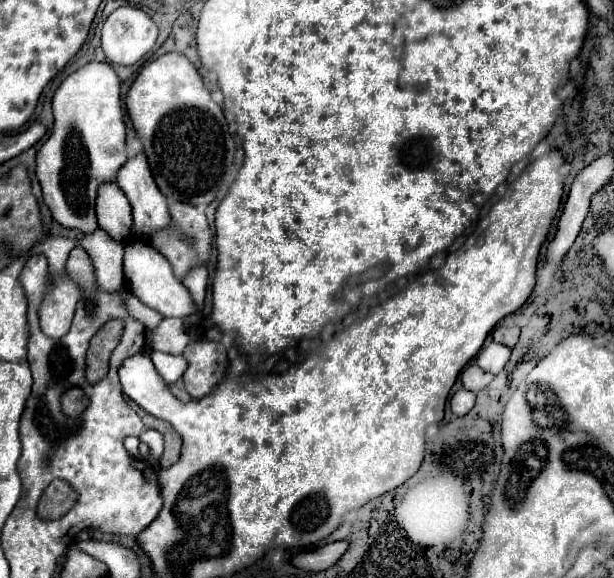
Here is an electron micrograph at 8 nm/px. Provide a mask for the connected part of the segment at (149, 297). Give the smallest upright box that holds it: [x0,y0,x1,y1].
[123,239,195,317]

